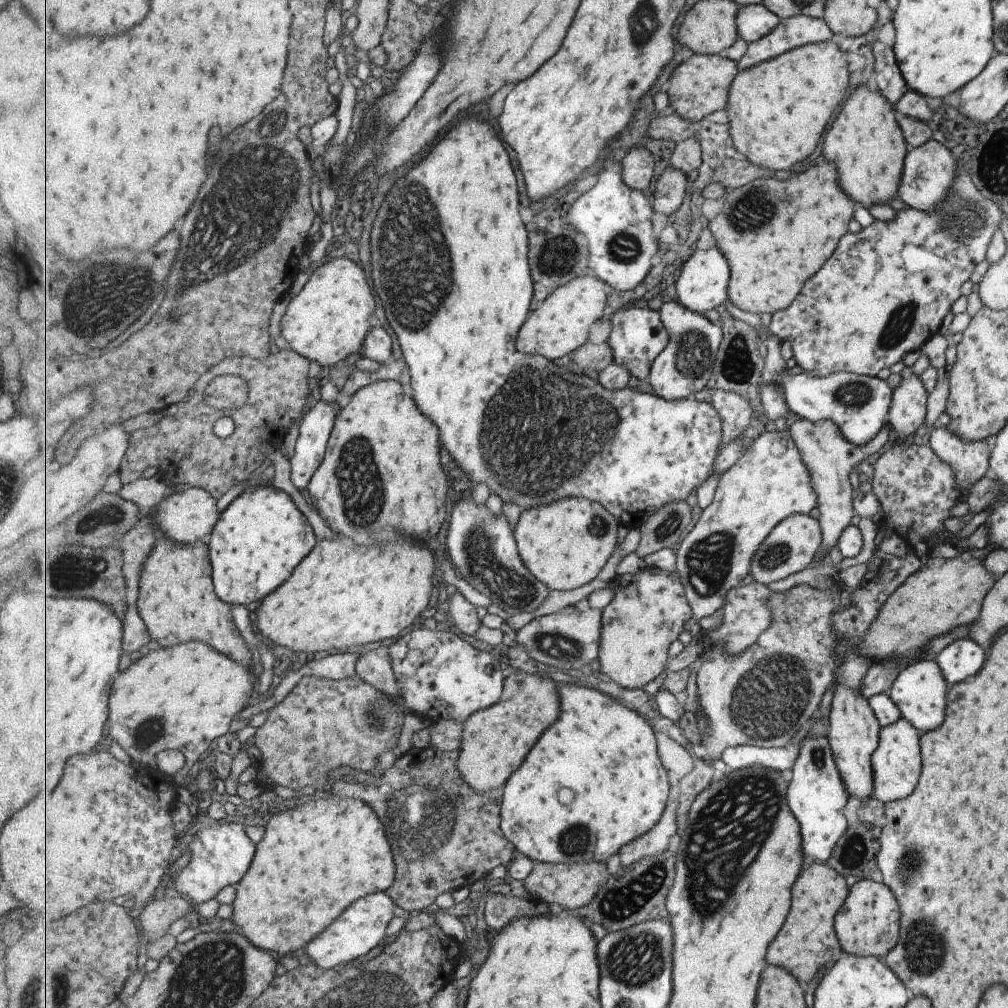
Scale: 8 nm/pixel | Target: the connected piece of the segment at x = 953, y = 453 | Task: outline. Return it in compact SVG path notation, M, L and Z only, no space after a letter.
M935 427L930 431L927 445L955 472L955 484L961 490L961 501L965 501L967 490L986 475L991 440L965 442L945 428Z

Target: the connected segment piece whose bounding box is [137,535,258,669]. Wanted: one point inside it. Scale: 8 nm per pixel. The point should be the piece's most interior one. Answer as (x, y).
(177, 599)

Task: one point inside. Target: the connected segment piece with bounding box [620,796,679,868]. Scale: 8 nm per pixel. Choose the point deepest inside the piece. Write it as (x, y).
(656, 841)

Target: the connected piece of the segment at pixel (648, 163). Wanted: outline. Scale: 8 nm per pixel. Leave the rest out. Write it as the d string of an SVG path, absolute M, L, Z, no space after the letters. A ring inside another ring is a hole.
M633 148L622 155L623 180L641 191L651 186L651 180L655 176L655 158L647 148Z

